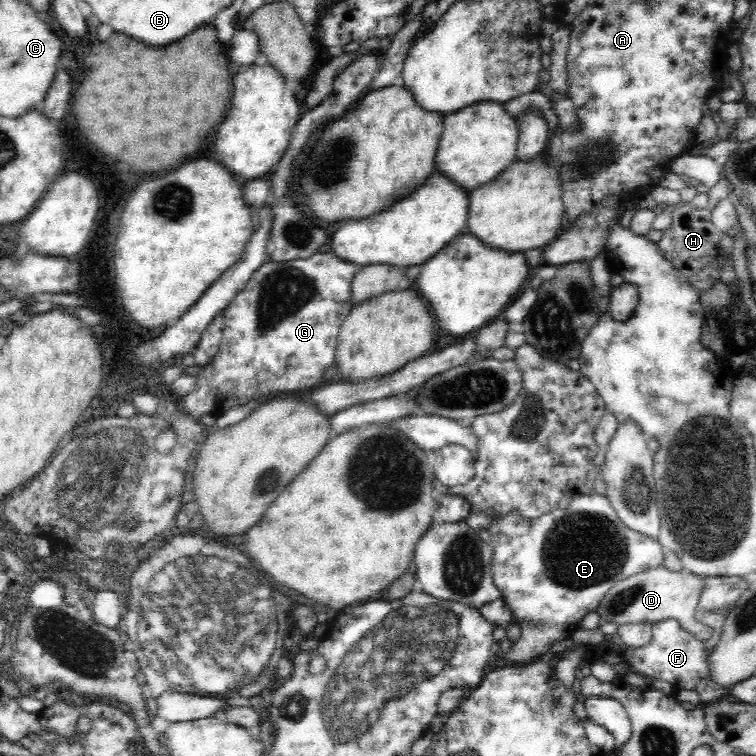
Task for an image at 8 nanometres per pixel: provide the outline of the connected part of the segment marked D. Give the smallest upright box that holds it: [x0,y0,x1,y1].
[593,567,712,639]

